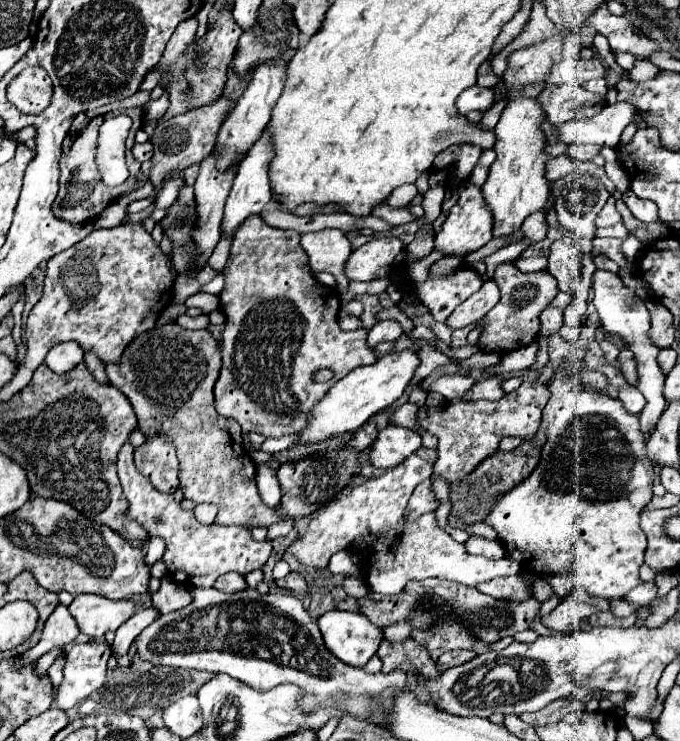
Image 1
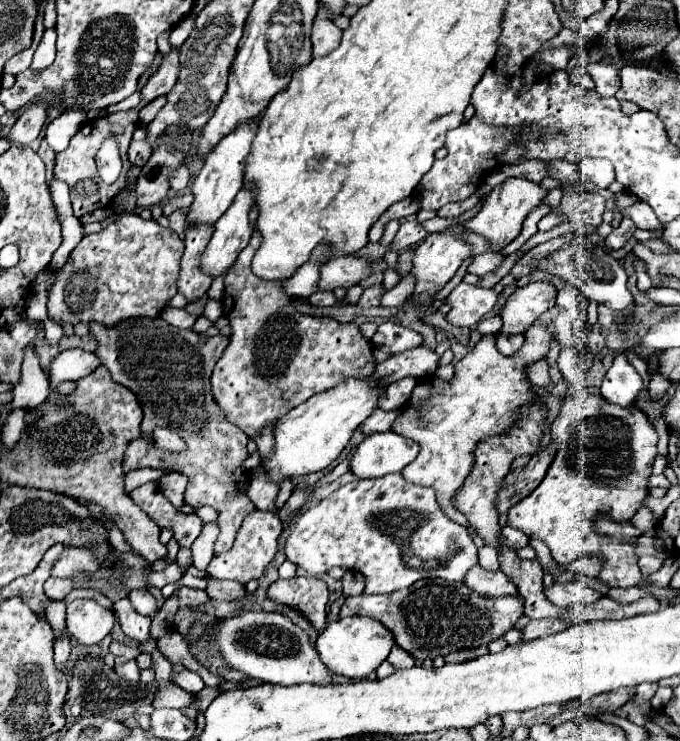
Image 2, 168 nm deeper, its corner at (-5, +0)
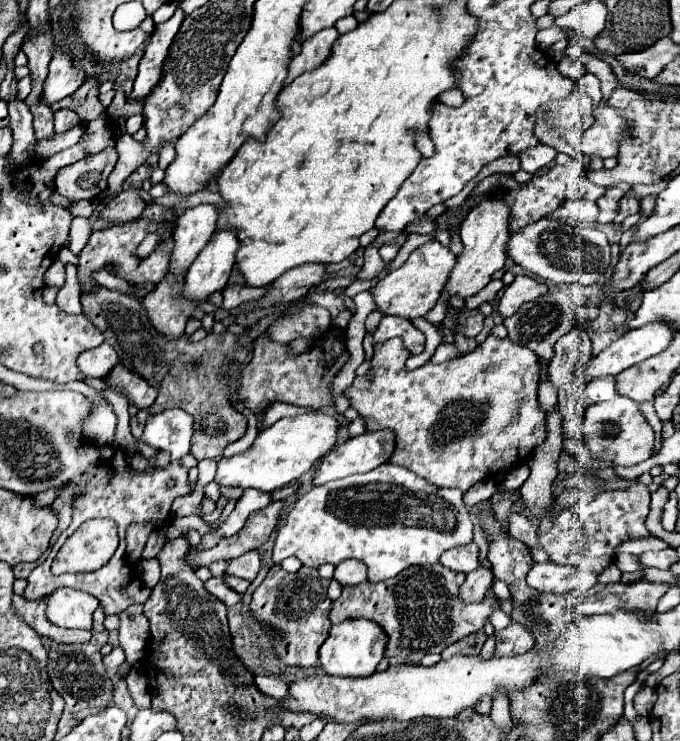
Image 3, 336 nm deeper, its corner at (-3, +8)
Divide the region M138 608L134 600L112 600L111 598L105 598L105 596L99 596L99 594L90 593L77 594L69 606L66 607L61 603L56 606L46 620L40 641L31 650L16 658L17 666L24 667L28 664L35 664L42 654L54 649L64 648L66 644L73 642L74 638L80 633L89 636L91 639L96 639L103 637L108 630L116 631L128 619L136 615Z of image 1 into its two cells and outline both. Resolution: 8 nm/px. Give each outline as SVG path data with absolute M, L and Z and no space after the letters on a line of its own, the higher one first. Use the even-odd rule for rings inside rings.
M82 593L75 595L67 606L76 619L80 632L91 639L103 637L108 630L116 631L138 611L134 600L112 600L99 594Z
M59 603L46 620L40 641L31 650L16 658L17 666L24 667L28 664L35 664L42 654L64 648L66 644L73 642L80 633L76 619L73 619L64 604Z

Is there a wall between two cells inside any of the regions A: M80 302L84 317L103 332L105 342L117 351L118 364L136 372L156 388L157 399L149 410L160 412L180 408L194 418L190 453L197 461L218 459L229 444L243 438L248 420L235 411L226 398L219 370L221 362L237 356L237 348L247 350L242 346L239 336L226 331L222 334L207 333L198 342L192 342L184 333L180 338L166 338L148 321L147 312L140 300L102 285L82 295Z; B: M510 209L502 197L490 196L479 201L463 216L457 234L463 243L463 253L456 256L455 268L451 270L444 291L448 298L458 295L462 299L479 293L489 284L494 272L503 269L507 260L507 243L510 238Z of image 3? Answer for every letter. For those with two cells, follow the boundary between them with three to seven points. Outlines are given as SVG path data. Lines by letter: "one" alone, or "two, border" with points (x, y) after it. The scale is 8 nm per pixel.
A: one
B: one

